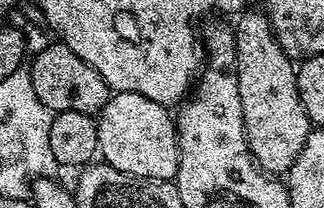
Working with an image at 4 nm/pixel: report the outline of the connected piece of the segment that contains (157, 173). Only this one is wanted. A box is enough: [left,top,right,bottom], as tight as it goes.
[96,92,178,181]

